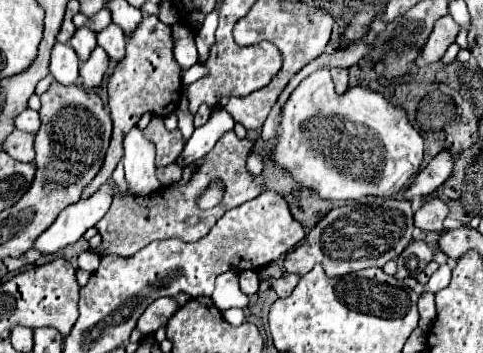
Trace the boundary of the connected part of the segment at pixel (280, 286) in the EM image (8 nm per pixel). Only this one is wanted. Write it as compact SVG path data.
M285 273L283 277L279 279L271 279L271 277L263 278L259 275L260 282L265 282L269 287L273 287L277 291L277 295L280 298L285 298L287 295L291 295L291 291L295 289L297 283L300 280L300 276L296 274Z

